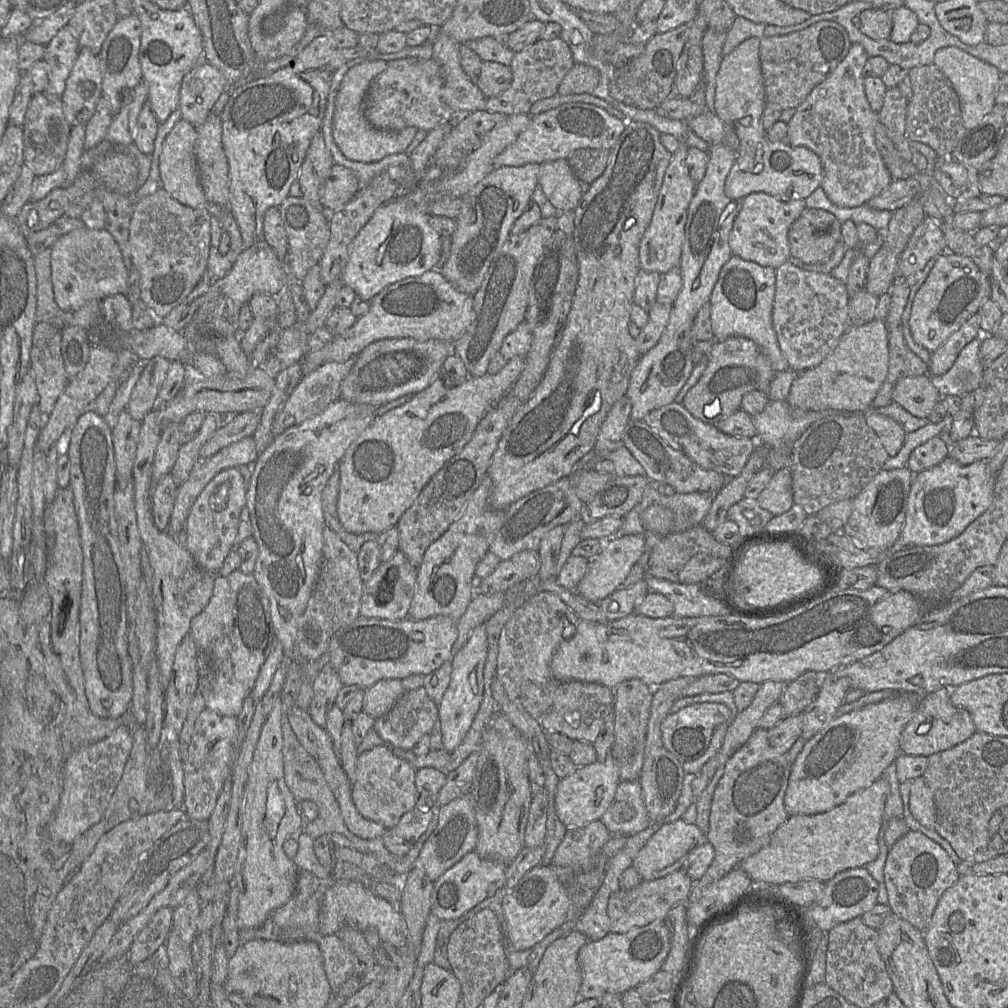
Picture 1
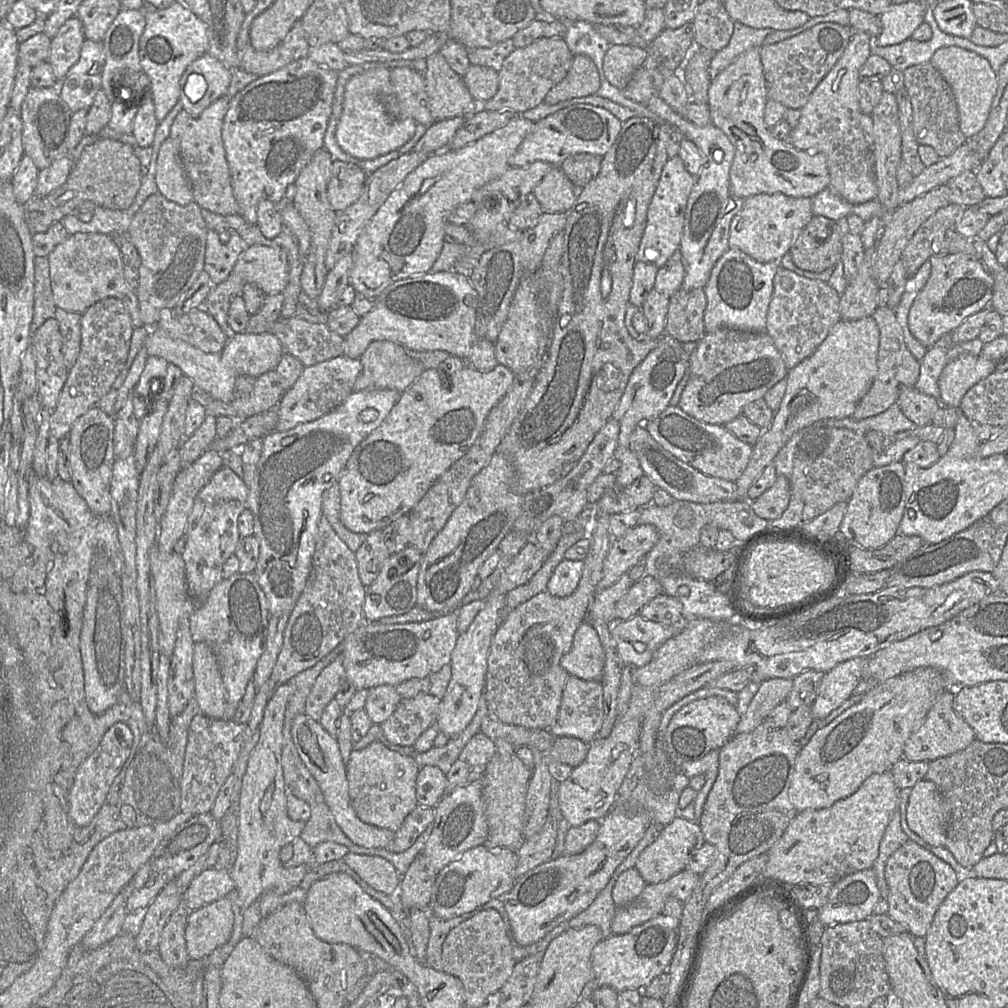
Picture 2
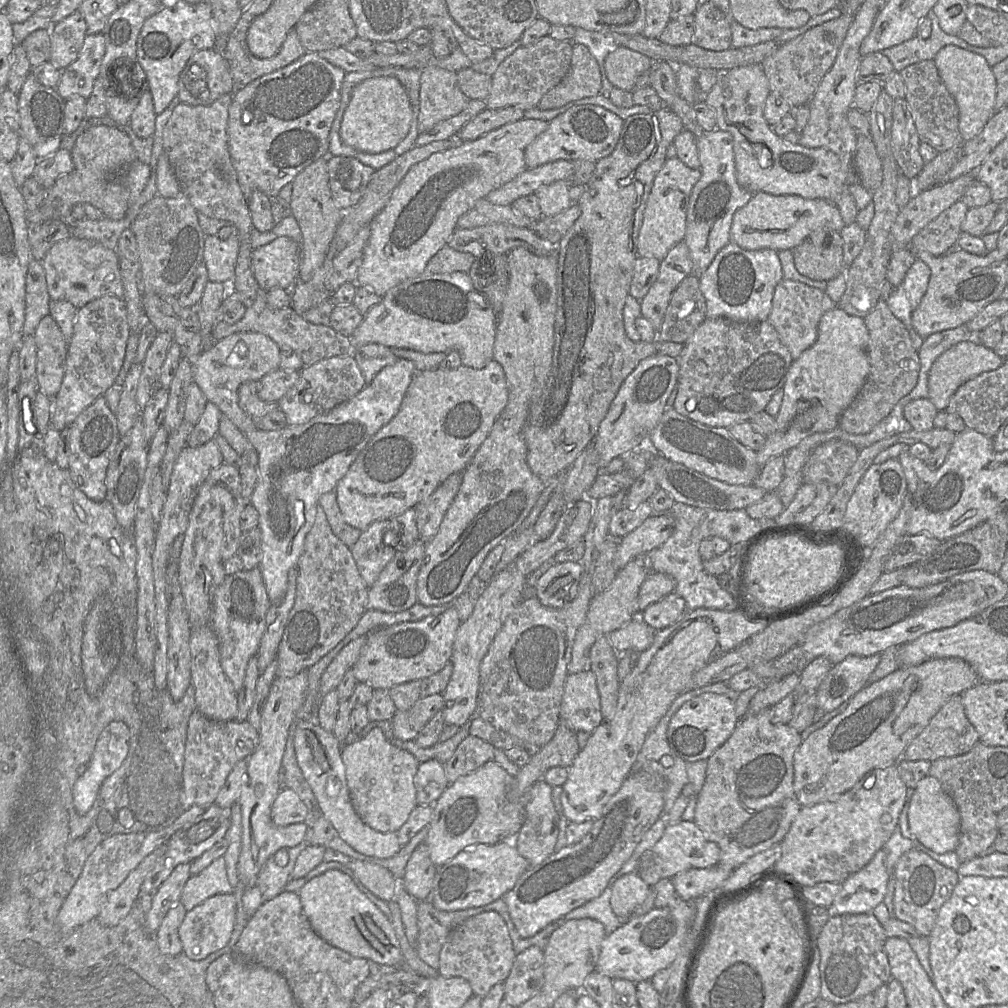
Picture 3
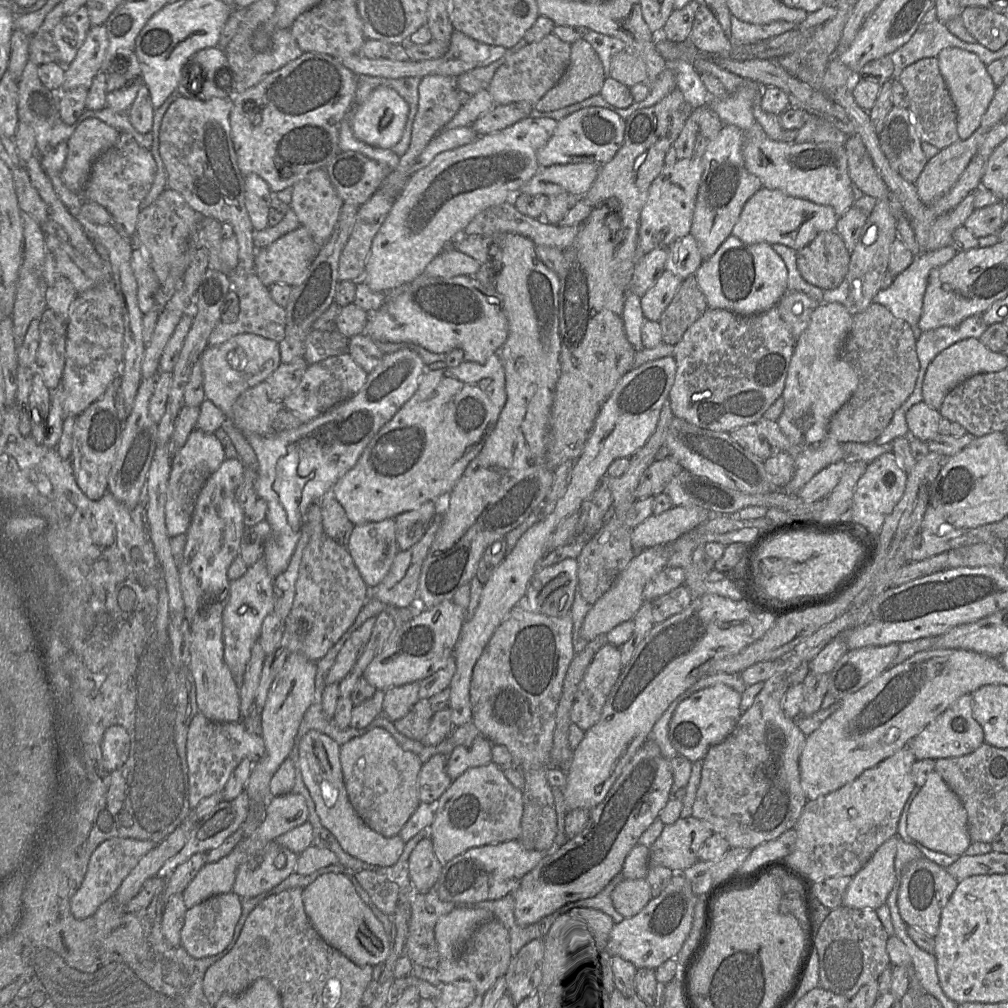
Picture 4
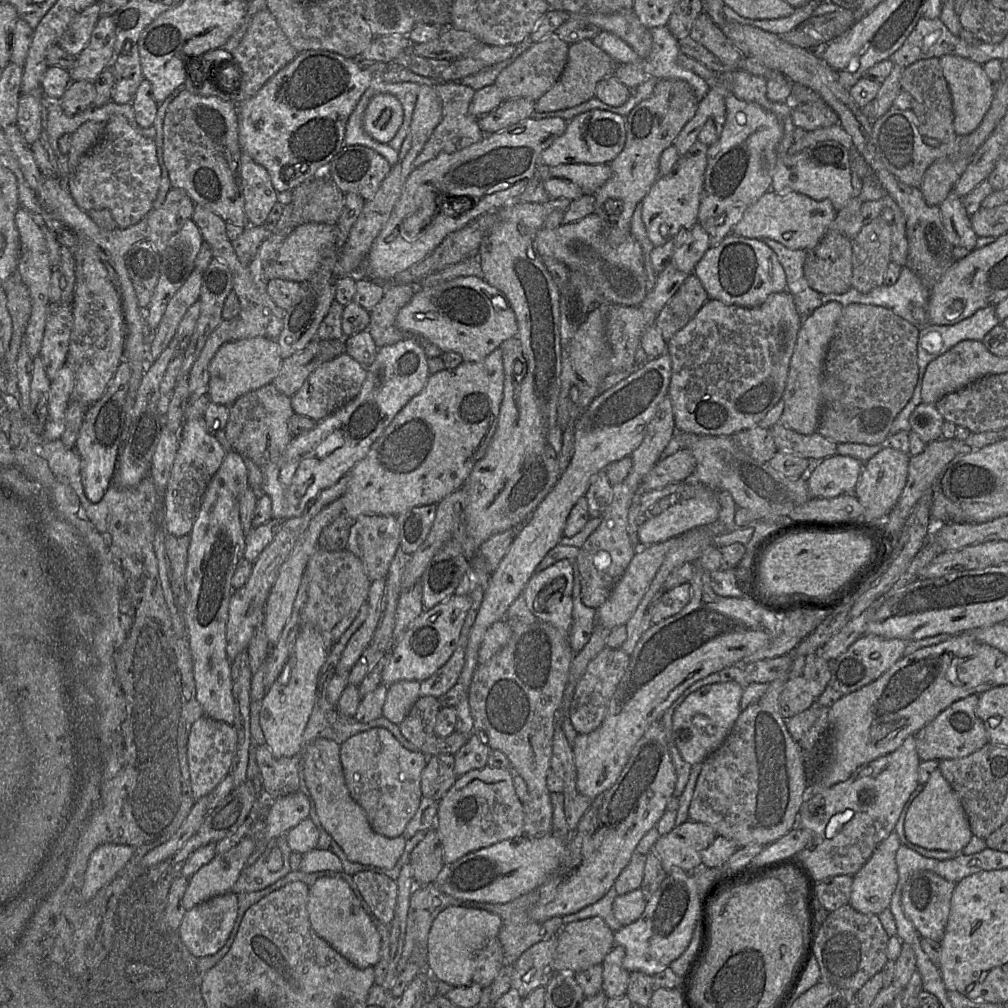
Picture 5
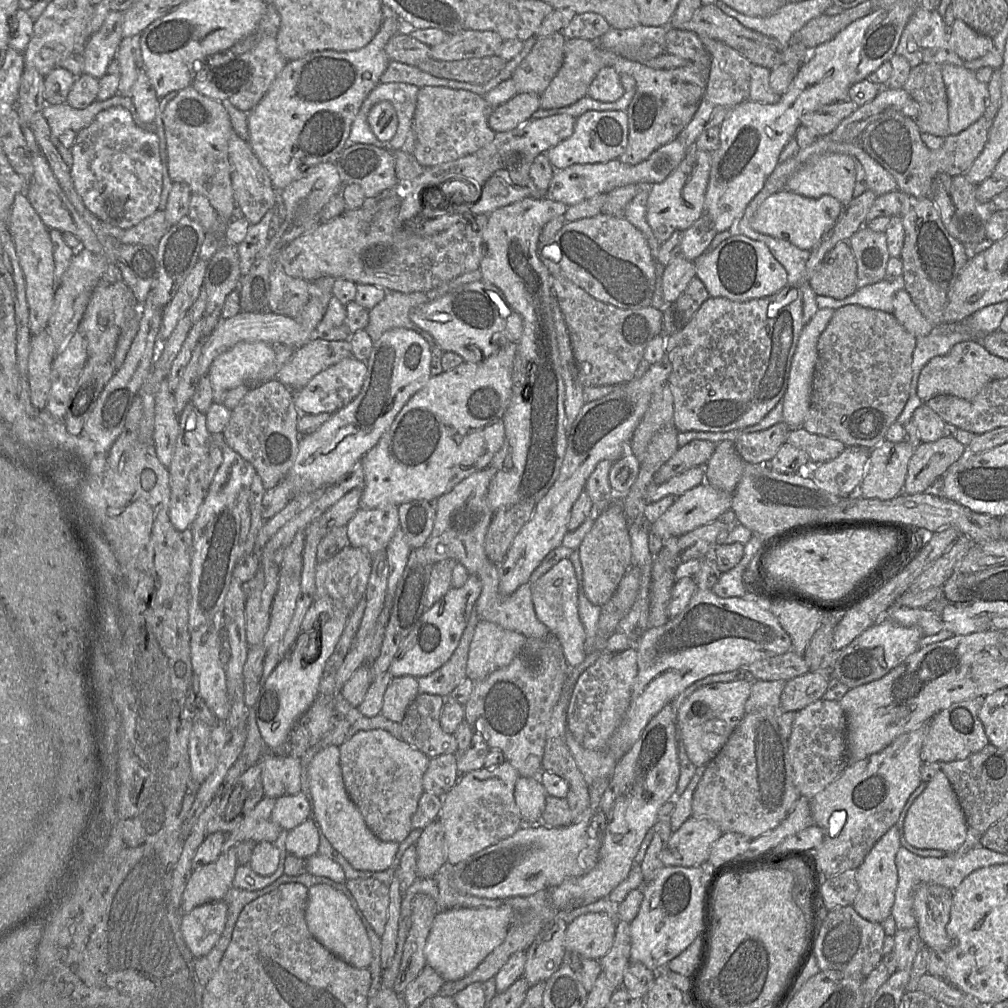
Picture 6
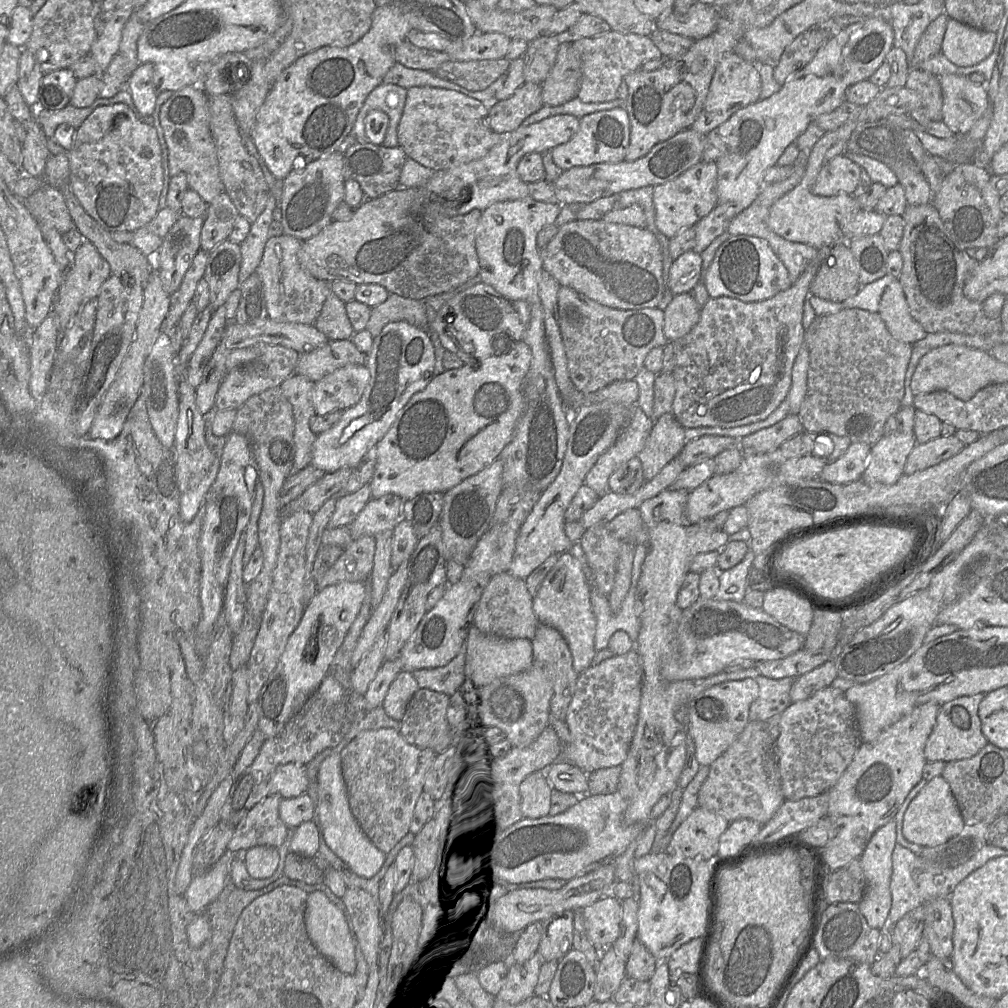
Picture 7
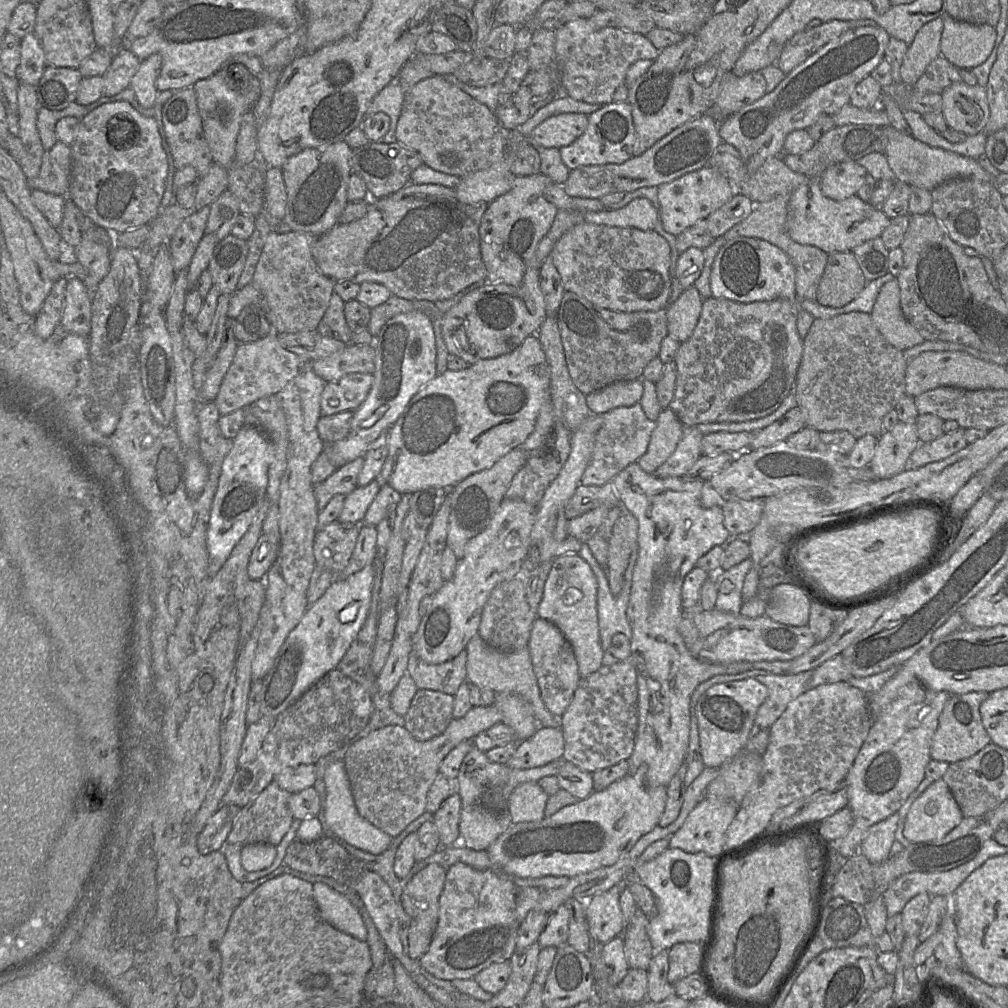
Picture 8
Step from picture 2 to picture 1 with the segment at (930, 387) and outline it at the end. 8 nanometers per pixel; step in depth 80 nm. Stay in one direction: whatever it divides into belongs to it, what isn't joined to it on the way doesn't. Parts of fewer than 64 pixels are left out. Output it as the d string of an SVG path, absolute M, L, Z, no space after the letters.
M982 336L975 338L960 351L953 366L943 375L929 375L932 385L941 398L956 395L962 398L964 392L975 391L981 383L985 367L979 360Z

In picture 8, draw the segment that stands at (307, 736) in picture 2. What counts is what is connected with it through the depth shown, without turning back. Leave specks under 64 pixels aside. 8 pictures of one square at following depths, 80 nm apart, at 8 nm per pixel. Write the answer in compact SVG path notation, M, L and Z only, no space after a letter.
M344 760L334 761L326 767L324 785L325 794L321 800L321 808L317 817L321 823L323 834L372 855L380 855L386 851L392 838L359 814Z

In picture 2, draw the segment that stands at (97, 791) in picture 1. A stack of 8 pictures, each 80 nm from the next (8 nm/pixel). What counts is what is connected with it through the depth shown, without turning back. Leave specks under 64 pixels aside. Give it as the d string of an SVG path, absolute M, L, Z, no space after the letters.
M124 722L112 725L104 734L97 748L79 766L69 795L69 817L83 827L90 824L103 805L108 791L128 759L133 744L133 732Z

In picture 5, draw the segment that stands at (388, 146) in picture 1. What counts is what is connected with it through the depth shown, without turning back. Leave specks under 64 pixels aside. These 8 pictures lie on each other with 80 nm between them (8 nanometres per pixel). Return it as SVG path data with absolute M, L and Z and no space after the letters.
M382 93L374 96L363 118L366 133L374 140L388 144L403 122L403 107L393 95Z

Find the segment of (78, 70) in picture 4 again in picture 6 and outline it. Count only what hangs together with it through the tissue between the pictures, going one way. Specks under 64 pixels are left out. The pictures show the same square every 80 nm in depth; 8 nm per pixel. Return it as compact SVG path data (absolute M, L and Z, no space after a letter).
M111 10L100 29L89 37L82 52L84 58L83 74L89 74L96 79L104 75L110 62L116 58L118 47L123 39L122 22L123 12Z

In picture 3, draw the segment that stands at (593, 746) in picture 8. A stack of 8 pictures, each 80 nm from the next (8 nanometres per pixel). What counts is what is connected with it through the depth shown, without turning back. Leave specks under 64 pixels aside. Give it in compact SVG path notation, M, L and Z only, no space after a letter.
M591 669L568 673L560 705L560 718L576 733L592 733L604 721L596 677Z

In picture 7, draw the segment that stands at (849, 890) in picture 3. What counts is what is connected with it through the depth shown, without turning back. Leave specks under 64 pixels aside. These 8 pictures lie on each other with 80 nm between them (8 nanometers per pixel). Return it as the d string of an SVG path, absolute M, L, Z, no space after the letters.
M893 818L875 831L860 856L860 864L866 878L866 887L859 909L868 925L881 930L885 927L892 904L890 881L892 875L892 852L896 845L896 821Z

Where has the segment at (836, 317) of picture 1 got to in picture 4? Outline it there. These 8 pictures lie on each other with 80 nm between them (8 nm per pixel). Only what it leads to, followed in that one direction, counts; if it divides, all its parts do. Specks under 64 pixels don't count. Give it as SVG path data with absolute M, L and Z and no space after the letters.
M787 290L776 306L780 317L797 340L809 325L811 315L819 305L818 301L803 292Z

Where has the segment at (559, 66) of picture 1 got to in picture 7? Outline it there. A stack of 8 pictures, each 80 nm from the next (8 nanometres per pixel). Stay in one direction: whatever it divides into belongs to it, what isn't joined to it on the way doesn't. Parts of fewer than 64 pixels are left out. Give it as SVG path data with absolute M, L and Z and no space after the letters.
M541 34L529 43L523 56L525 82L542 84L552 70L563 37Z

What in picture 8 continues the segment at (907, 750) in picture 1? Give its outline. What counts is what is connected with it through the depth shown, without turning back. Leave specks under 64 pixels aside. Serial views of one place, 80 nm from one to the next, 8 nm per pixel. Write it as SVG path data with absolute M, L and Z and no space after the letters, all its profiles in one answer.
M969 692L951 695L939 716L938 727L931 740L932 760L954 763L975 755L991 742L980 715L980 705L989 697L989 694L988 692Z

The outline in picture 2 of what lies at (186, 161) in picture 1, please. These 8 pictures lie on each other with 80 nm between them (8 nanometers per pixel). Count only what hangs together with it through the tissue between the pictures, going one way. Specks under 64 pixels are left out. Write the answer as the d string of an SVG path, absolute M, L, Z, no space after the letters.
M168 136L162 143L156 163L158 193L179 205L193 202L193 192L180 160L179 141Z

